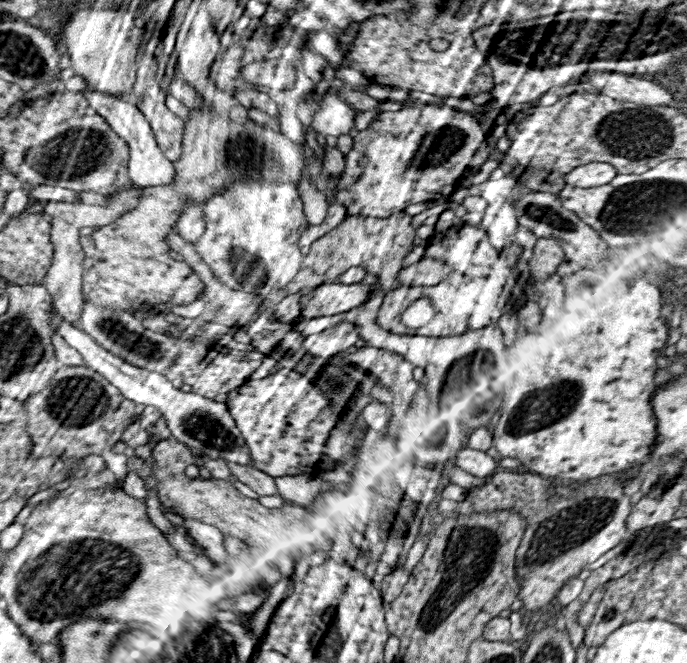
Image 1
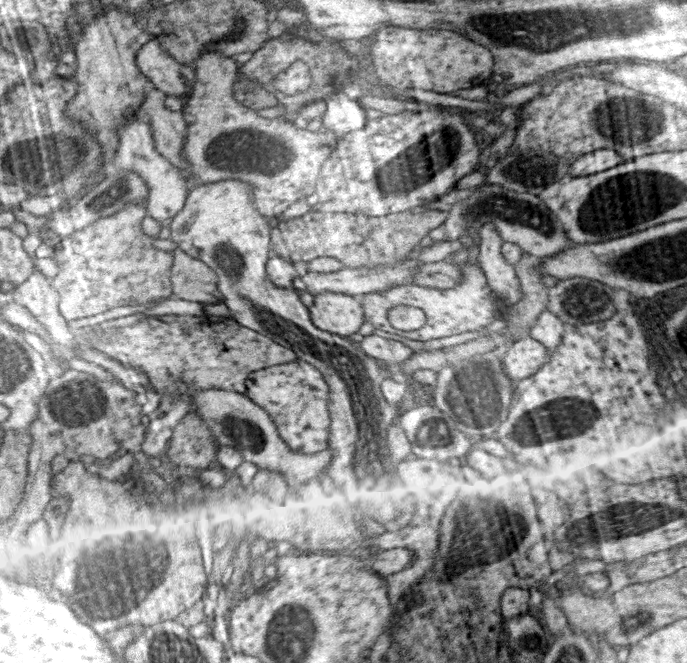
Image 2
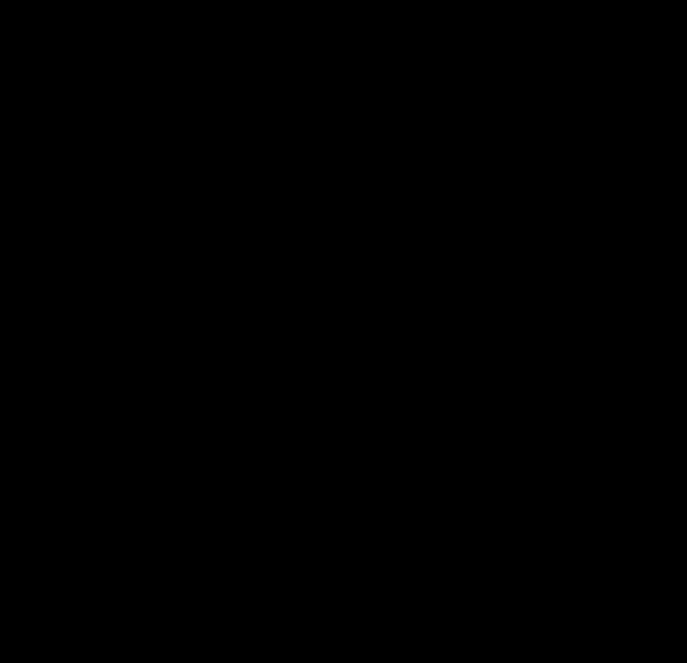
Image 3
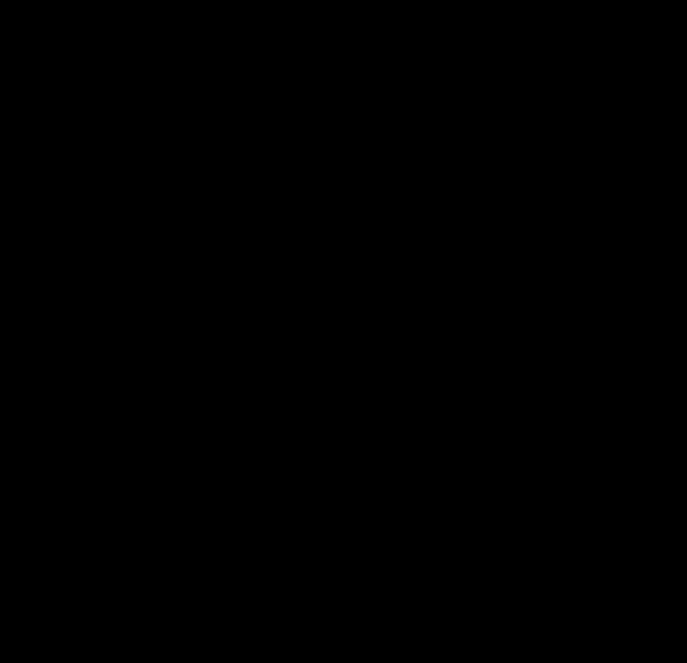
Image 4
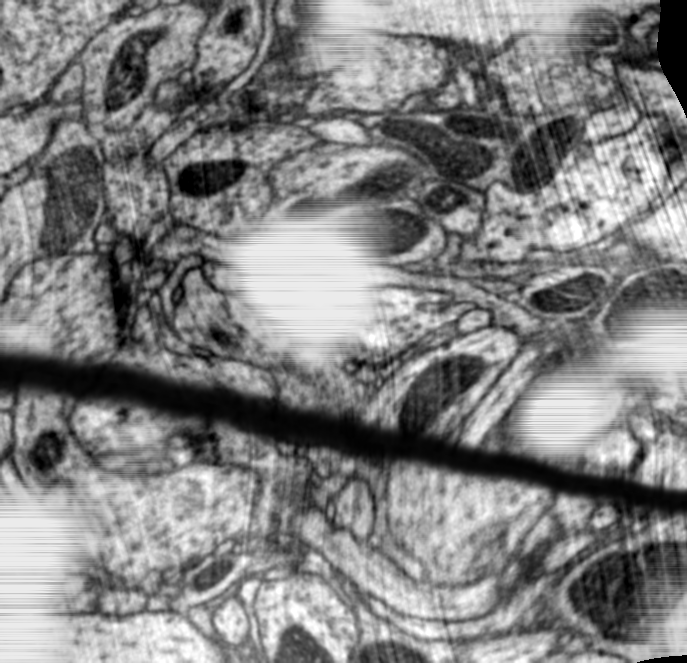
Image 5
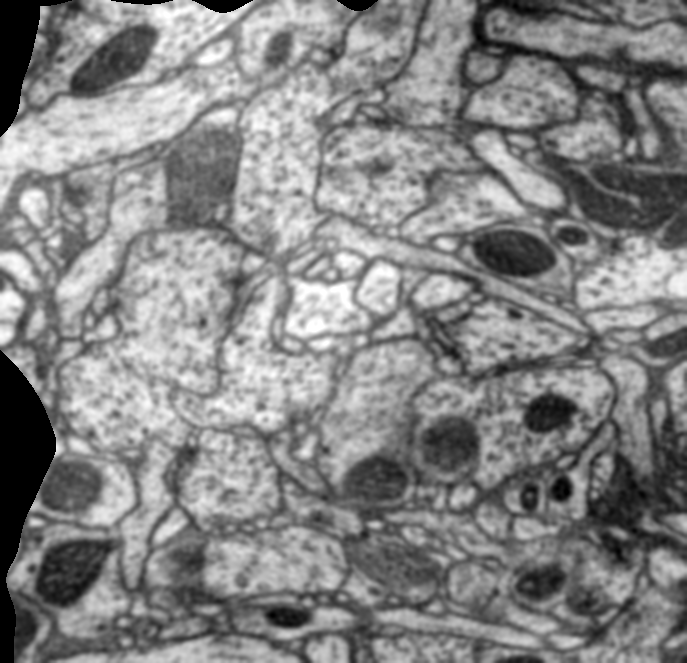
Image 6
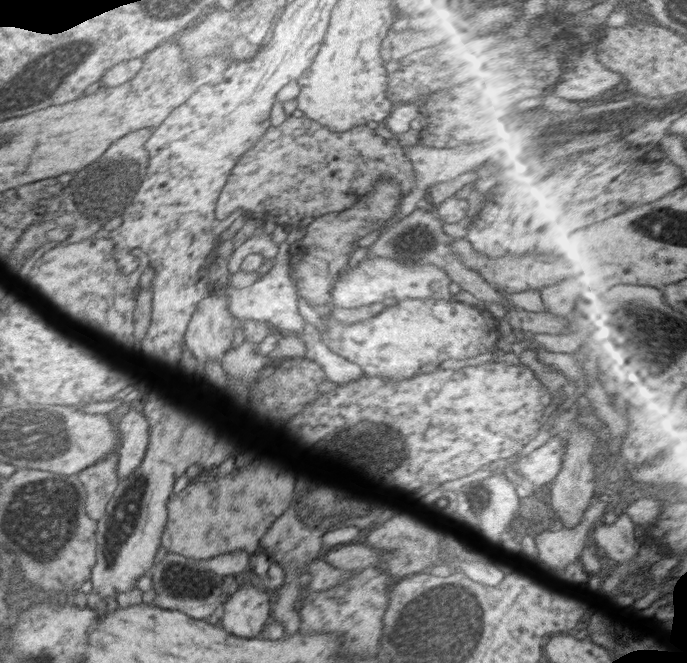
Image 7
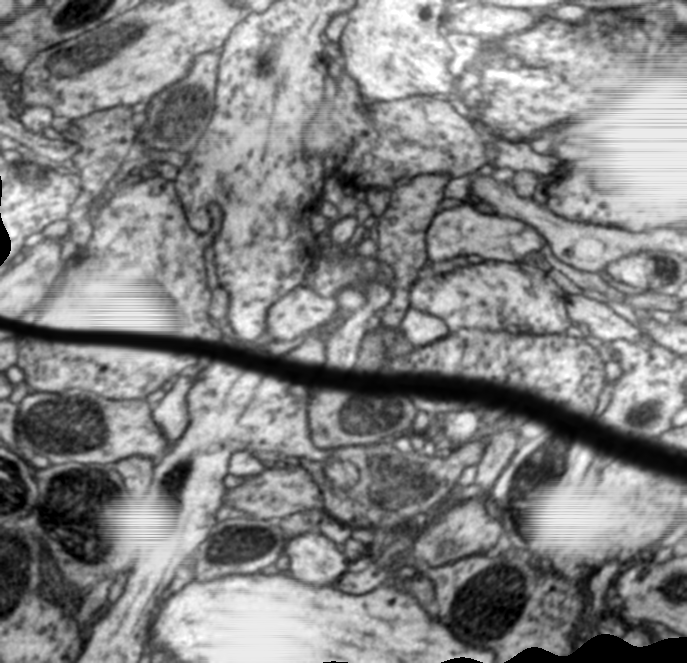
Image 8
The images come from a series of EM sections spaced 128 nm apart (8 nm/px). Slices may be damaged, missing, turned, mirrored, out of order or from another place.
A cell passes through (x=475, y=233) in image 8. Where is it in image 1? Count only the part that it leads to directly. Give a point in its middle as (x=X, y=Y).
(x=337, y=339)

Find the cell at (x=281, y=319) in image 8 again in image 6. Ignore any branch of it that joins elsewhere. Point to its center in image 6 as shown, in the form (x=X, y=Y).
(x=312, y=309)

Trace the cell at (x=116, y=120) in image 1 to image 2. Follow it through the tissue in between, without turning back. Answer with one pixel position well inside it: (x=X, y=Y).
(x=168, y=193)

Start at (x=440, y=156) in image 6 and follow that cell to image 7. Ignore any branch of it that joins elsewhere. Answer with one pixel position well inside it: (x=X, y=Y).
(x=291, y=171)

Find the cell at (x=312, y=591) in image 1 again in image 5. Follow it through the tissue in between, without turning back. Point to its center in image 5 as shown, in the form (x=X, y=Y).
(x=302, y=634)

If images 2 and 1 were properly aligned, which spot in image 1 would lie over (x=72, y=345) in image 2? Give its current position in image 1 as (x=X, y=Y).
(x=86, y=341)

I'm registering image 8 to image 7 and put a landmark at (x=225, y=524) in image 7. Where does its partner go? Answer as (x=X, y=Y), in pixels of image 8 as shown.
(x=289, y=493)

